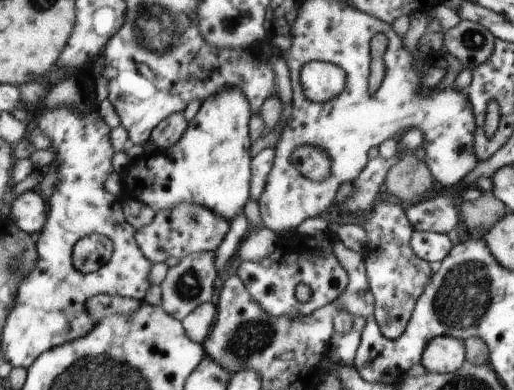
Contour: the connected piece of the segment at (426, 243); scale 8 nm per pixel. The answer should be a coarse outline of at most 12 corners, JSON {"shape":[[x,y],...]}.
{"shape":[[413,230],[410,247],[436,267],[451,246],[447,234]]}

